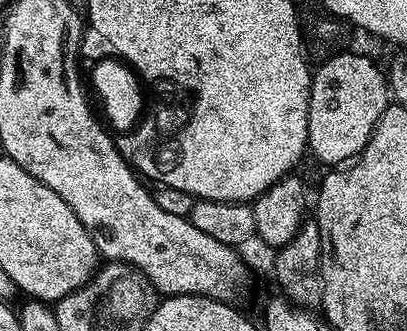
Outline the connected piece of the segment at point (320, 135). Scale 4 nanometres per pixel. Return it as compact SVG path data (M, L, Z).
M340 52L320 61L311 75L311 95L307 113L307 145L331 168L350 163L362 154L389 105L386 73L363 54Z

